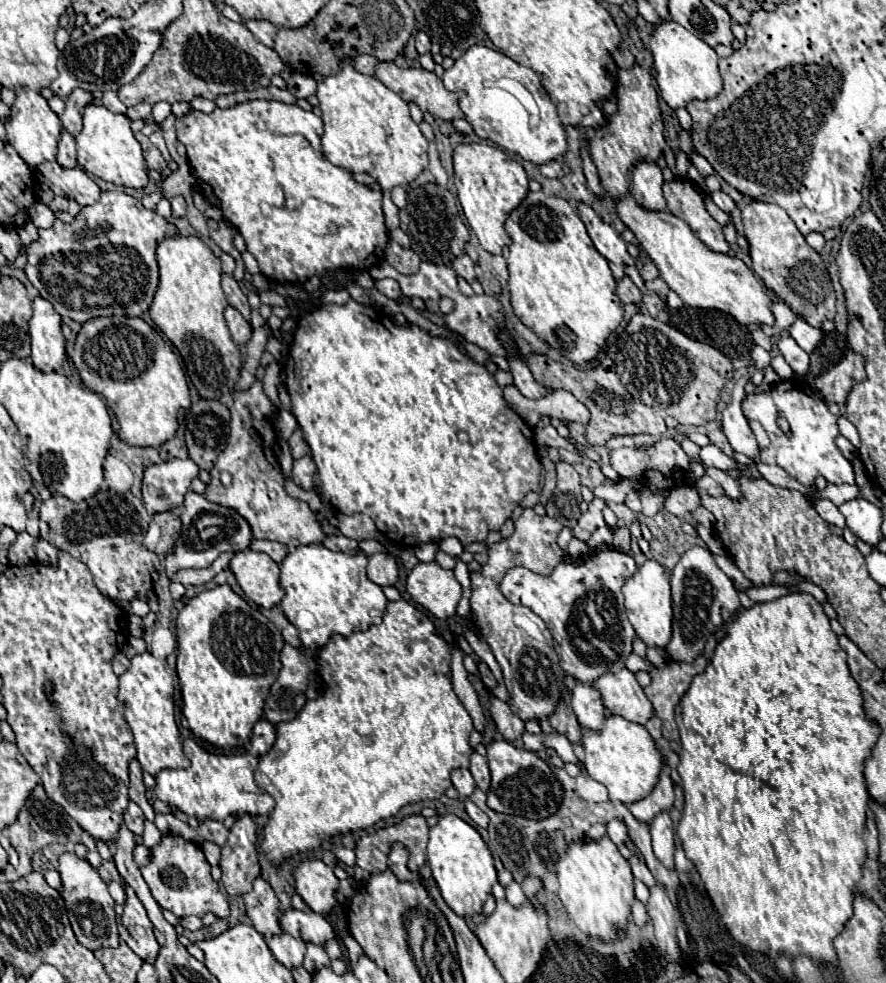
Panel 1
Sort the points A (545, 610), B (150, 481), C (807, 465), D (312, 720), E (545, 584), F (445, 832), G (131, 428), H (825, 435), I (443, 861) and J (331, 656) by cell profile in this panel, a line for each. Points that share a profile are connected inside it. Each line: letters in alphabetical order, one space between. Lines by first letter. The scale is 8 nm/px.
A E
B
C H
D J
F I
G

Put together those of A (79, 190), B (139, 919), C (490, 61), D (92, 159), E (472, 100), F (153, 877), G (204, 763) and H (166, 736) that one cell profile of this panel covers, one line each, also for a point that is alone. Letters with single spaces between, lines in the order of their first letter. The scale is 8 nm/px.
A
B
C E
D
F
G
H

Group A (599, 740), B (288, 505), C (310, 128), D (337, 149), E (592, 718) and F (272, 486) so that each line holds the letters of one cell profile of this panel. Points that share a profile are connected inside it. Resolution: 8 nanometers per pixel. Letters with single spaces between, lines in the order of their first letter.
A
B F
C
D
E

